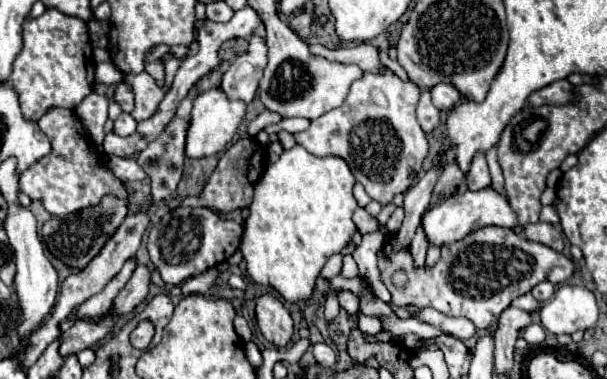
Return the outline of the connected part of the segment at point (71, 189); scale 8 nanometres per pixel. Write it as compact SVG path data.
M50 109L38 119L38 127L50 139L52 153L36 161L20 175L20 191L24 191L32 201L42 199L46 211L54 217L64 217L84 207L94 207L104 195L116 195L118 199L124 199L124 183L106 169L106 163L98 153L90 151L84 125L72 109Z

